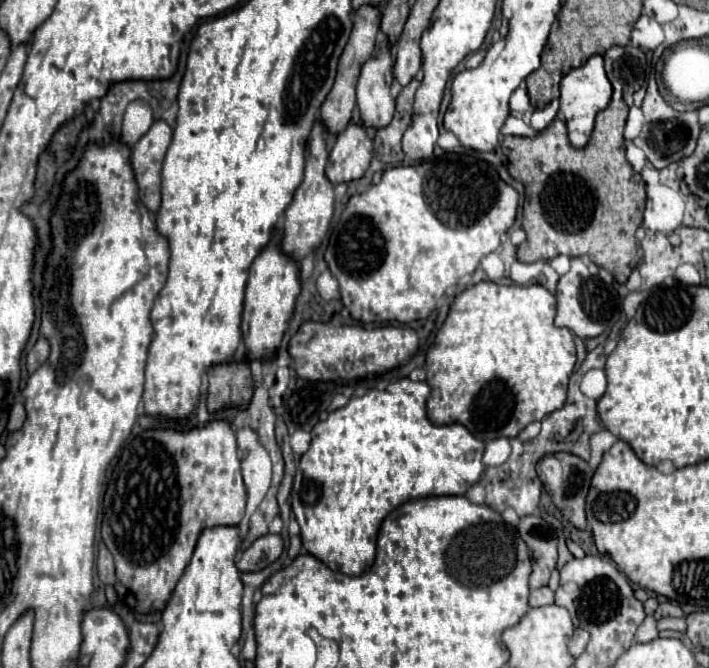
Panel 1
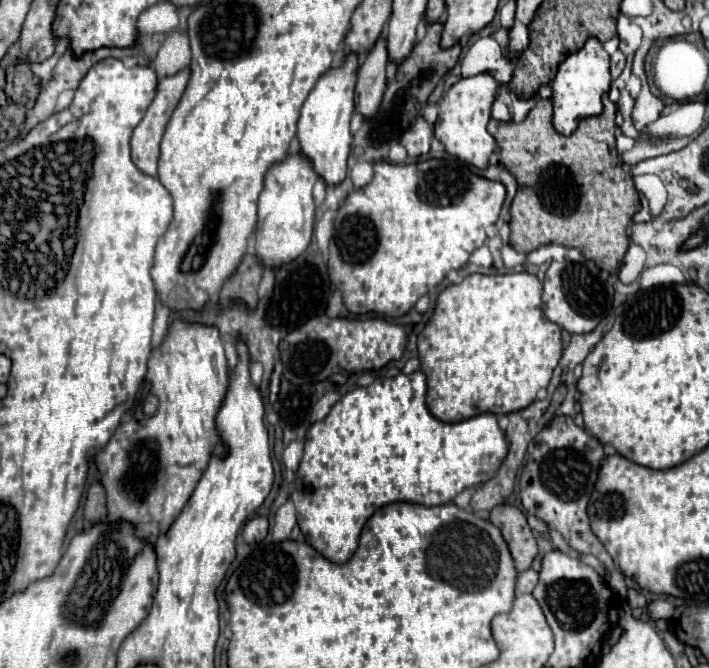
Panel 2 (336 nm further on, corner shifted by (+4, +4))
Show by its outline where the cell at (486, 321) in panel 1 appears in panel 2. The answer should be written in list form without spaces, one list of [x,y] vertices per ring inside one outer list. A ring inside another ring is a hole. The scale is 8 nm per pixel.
[[[529,272],[517,274],[471,274],[461,284],[445,288],[435,312],[419,334],[421,372],[427,376],[427,408],[441,422],[461,422],[477,414],[511,414],[535,402],[537,392],[549,386],[563,352],[561,328],[543,314],[543,284]]]

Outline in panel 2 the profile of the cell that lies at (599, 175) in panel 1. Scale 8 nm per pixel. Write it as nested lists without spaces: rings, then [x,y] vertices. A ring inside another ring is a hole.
[[[605,98],[603,114],[591,116],[579,122],[577,132],[571,136],[559,134],[551,124],[551,100],[539,100],[523,122],[493,122],[491,134],[497,142],[503,166],[517,178],[519,190],[511,204],[511,246],[517,252],[529,254],[545,244],[561,244],[567,248],[579,248],[581,254],[593,260],[601,270],[617,272],[623,264],[623,256],[629,248],[627,226],[633,214],[639,210],[639,194],[633,184],[633,176],[619,164],[619,152],[615,148],[615,112],[617,106]]]

